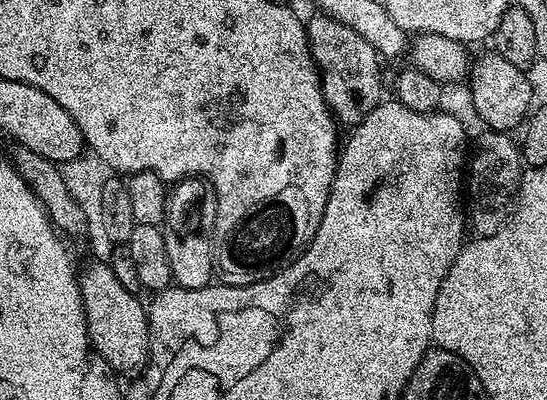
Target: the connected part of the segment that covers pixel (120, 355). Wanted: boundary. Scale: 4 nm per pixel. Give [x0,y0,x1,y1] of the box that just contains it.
[80,262,150,377]

